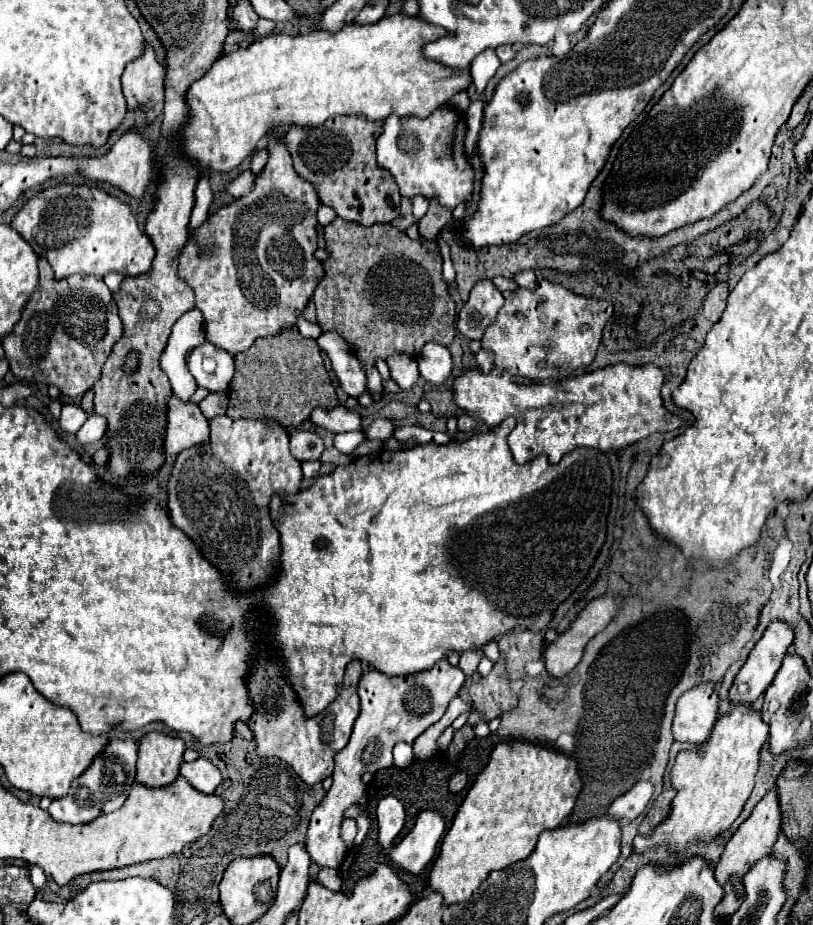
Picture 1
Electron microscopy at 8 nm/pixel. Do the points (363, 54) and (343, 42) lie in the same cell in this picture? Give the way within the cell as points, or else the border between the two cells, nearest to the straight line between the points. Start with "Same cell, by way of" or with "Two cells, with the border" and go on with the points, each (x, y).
Same cell, by way of (353, 51)

